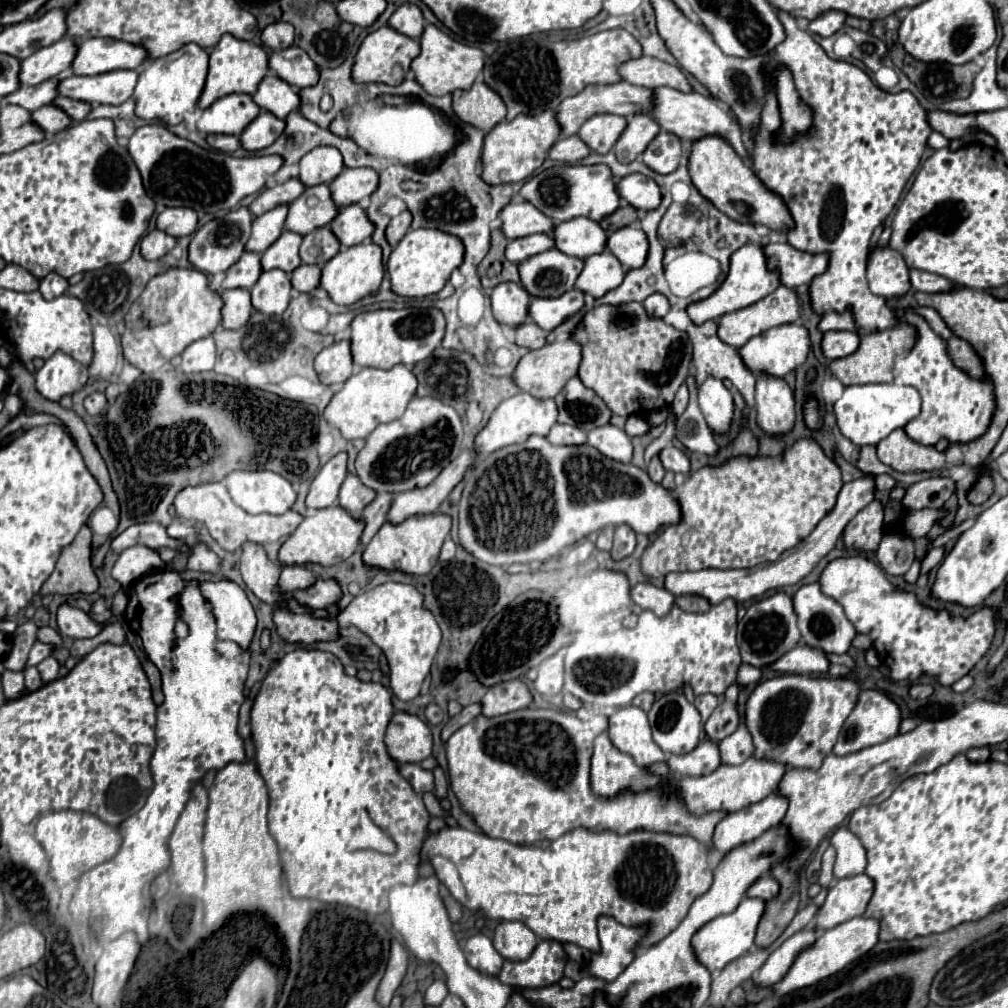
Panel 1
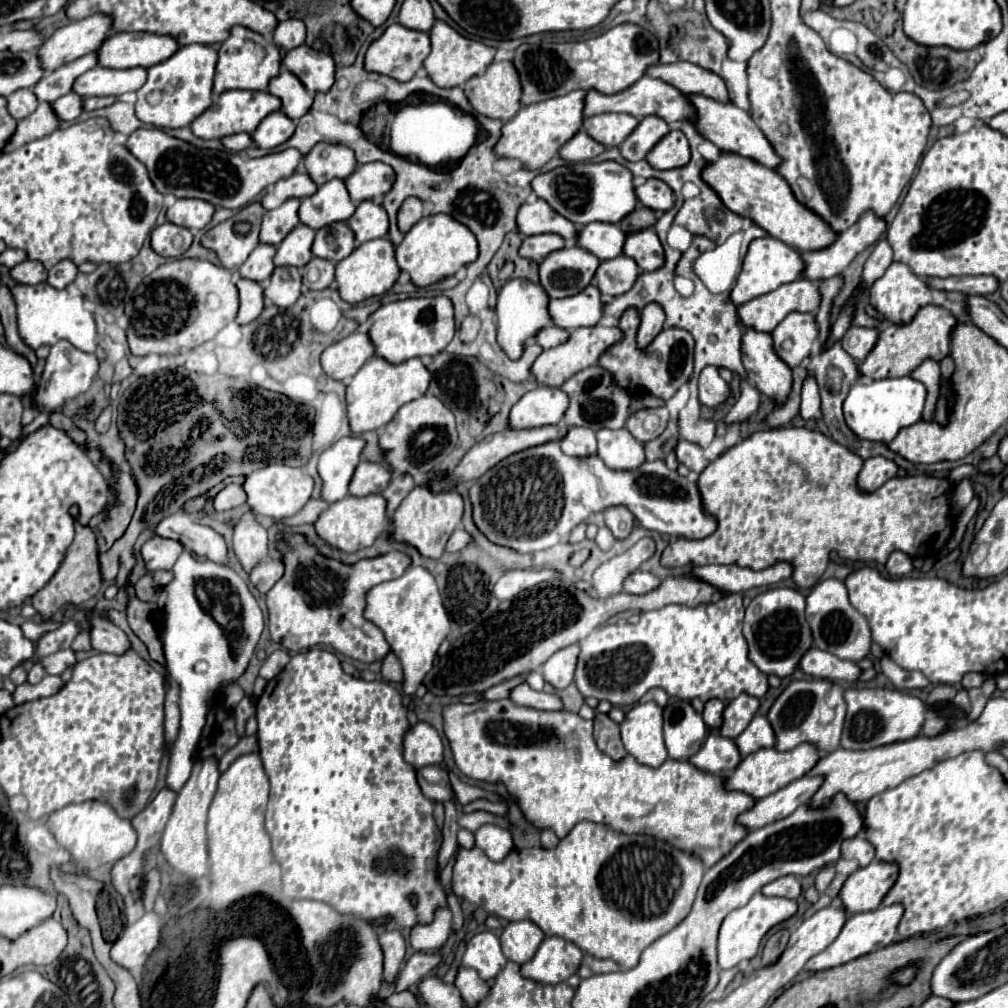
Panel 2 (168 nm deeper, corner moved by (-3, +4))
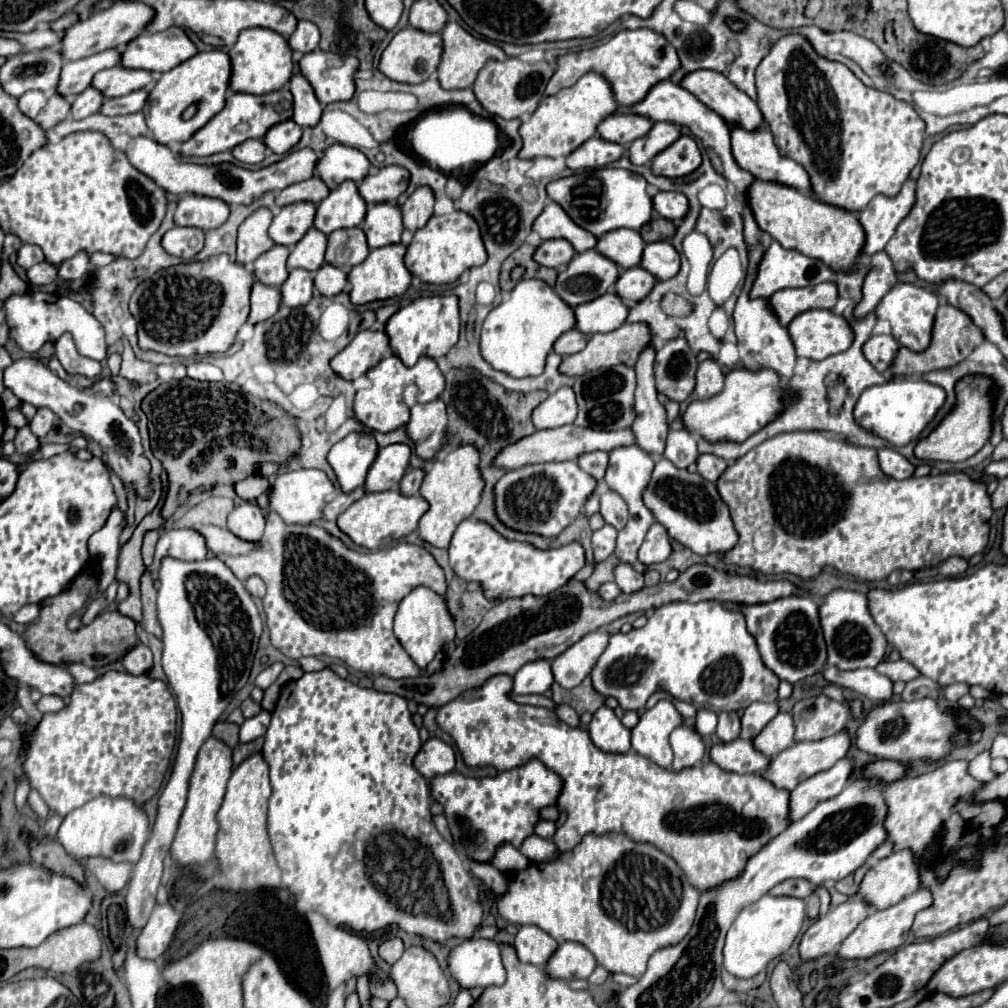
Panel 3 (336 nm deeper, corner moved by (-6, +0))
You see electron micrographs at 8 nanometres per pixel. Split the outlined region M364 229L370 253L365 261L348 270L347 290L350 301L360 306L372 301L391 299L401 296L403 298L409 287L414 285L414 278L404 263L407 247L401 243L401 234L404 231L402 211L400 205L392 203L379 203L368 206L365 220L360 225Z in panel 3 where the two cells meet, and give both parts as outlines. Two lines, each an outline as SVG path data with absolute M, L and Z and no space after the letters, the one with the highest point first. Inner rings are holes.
M379 203L368 206L365 220L360 228L364 229L370 249L401 243L404 224L400 205Z
M402 243L385 245L378 249L370 249L369 256L359 265L355 265L348 270L347 290L350 295L350 301L355 306L360 306L372 301L381 301L382 299L391 299L401 296L403 298L409 287L414 285L414 278L404 263L404 257L407 247Z

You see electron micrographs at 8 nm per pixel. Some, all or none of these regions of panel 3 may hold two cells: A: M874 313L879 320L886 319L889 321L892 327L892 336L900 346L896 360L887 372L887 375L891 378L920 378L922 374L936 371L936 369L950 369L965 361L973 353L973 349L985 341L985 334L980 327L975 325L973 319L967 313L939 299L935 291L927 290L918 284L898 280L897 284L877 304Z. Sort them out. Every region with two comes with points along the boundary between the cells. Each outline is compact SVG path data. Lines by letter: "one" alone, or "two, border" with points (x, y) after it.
A: two, border (941, 300), (935, 312), (928, 347), (920, 352), (914, 352), (905, 346), (900, 347)

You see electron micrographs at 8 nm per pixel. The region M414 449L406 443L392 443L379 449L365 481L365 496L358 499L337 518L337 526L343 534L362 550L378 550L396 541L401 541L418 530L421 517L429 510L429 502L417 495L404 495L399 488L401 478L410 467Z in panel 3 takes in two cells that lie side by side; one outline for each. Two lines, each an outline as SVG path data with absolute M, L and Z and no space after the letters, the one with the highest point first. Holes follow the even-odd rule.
M392 443L379 449L365 481L367 493L399 488L401 478L410 467L414 449L406 443Z
M400 488L373 493L365 492L365 496L341 513L336 522L343 534L348 535L362 550L378 550L401 541L402 538L418 530L419 521L429 508L429 502L420 494L404 495Z

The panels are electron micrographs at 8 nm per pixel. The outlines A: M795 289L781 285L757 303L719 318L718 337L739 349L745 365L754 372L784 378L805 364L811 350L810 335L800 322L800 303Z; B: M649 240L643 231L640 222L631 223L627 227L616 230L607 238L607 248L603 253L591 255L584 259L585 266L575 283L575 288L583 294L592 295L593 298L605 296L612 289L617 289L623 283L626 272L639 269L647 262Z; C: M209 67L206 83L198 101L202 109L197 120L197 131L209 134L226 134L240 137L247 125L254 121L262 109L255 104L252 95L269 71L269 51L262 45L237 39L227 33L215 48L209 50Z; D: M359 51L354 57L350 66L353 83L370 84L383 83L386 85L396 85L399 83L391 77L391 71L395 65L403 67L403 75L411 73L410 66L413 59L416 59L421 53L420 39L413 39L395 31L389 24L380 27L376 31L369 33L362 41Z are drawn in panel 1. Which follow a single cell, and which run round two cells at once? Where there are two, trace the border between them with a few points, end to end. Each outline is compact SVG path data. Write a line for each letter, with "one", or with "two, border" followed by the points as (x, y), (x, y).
A: two, border (799, 321), (772, 326), (752, 336), (739, 349)
B: two, border (606, 250), (618, 260), (625, 272)
C: two, border (251, 95), (243, 92), (231, 92), (221, 96), (202, 110)
D: one

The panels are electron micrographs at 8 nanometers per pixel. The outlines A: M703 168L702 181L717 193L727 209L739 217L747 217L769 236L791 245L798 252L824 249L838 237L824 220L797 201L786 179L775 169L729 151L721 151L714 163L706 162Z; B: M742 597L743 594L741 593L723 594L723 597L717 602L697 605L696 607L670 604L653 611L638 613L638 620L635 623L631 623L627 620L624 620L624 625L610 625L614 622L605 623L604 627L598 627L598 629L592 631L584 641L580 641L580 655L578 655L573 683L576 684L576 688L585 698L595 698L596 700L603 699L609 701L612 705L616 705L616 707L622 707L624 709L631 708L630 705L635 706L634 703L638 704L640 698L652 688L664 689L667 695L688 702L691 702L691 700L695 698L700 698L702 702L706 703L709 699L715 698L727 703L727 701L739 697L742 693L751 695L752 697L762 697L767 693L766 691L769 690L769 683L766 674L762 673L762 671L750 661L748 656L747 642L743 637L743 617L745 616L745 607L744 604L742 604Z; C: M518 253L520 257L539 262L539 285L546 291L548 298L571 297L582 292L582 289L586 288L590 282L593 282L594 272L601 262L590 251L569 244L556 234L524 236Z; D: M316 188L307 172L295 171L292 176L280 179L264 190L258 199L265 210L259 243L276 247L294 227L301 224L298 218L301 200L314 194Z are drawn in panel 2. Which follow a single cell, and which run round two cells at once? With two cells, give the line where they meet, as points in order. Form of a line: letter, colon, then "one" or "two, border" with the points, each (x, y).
A: one
B: one
C: two, border (569, 244), (548, 253), (540, 262)
D: two, border (300, 200), (290, 197), (275, 208), (265, 210)

